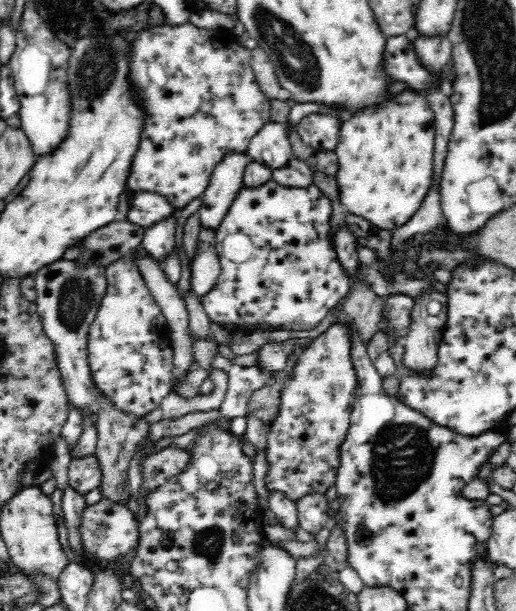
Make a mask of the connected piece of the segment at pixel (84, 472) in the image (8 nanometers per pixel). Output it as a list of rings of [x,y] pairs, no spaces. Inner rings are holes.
[[[94,455],[86,460],[71,459],[68,475],[69,488],[83,497],[101,485],[101,472]]]

